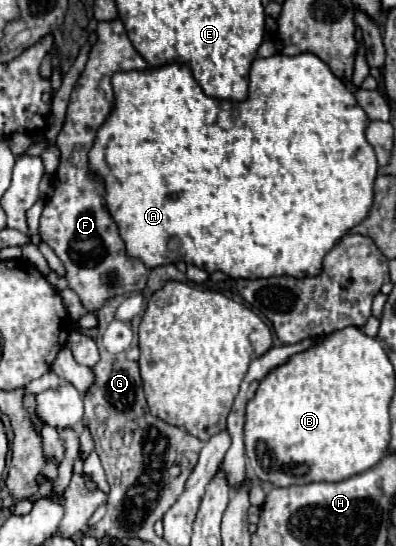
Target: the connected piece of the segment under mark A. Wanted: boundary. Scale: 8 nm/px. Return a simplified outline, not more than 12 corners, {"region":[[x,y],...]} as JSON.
{"region":[[314,53],[248,99],[116,73],[90,149],[128,255],[322,273],[370,121]]}

